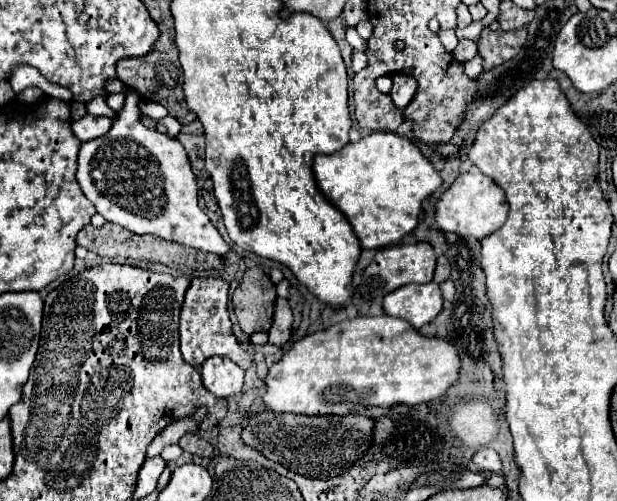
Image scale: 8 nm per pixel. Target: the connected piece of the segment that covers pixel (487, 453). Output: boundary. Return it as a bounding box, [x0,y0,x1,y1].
[473,449,503,471]

